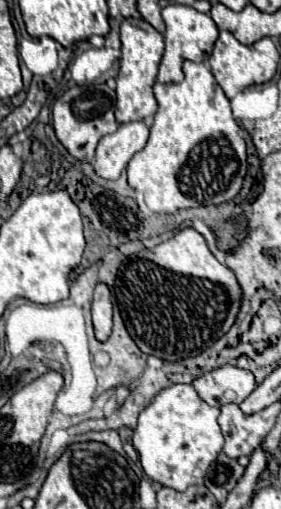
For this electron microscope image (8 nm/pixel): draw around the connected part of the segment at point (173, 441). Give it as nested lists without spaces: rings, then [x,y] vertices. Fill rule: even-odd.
[[[173,384],[161,390],[151,400],[151,404],[139,414],[137,426],[133,430],[133,446],[139,452],[139,462],[145,474],[153,482],[159,482],[161,486],[167,486],[179,492],[185,492],[189,486],[195,486],[195,484],[201,486],[205,480],[207,468],[211,466],[211,462],[215,462],[215,458],[219,456],[223,448],[223,434],[219,430],[217,416],[219,416],[219,408],[213,408],[207,402],[203,402],[191,384]]]

